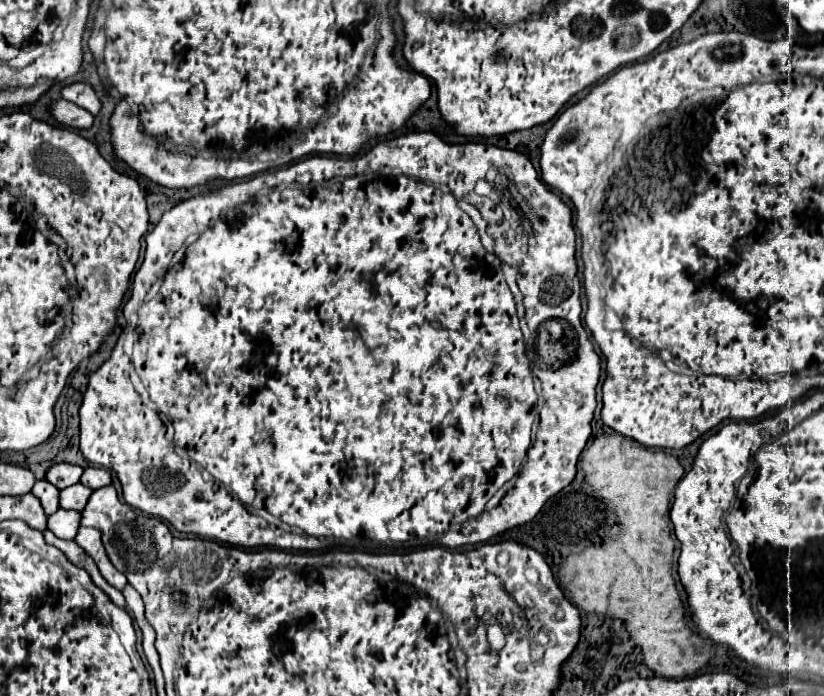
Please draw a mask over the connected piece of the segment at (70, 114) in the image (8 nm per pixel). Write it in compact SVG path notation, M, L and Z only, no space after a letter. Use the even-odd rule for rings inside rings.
M66 100L54 102L52 104L52 114L58 122L62 122L70 128L78 128L78 130L88 130L94 122L94 116L88 110L76 106L72 102L66 102Z

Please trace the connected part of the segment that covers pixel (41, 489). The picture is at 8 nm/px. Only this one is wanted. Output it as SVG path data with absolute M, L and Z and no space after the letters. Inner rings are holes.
M38 480L32 488L32 494L40 498L46 516L54 514L60 508L60 490L56 486L52 486L48 480Z

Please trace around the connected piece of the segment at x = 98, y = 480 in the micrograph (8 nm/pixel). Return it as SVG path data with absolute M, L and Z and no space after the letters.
M86 468L80 482L84 486L96 490L96 488L112 484L112 476L110 476L110 470L106 470L106 468Z

